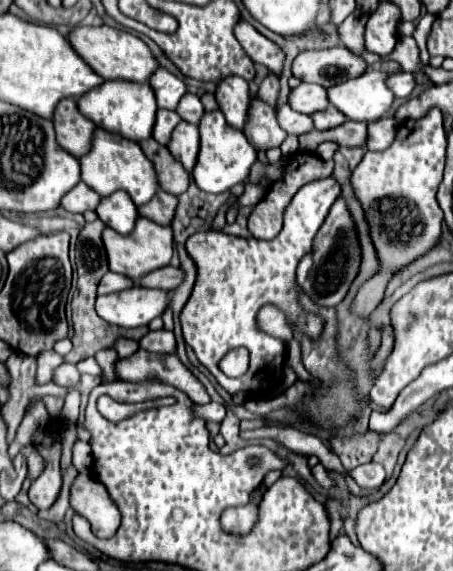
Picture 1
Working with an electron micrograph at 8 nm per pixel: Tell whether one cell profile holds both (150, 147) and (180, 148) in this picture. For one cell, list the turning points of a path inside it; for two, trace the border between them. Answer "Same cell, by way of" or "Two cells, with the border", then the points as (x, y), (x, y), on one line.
Two cells, with the border (166, 145), (173, 158), (181, 162), (185, 170), (191, 174)

